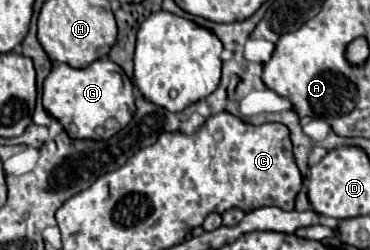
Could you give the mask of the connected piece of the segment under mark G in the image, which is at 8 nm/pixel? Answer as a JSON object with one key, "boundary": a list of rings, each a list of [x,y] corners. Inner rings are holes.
{"boundary":[[[97,59],[83,69],[57,63],[43,83],[43,107],[75,139],[110,139],[135,113],[133,83],[111,59]]]}

